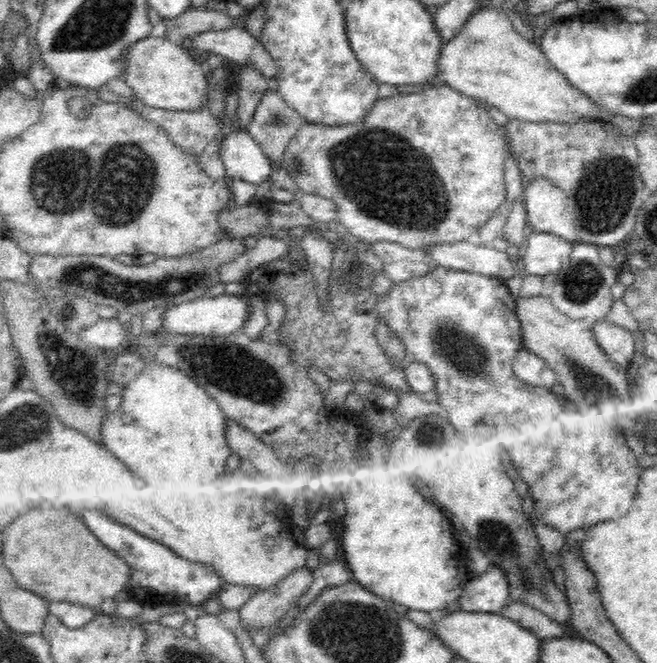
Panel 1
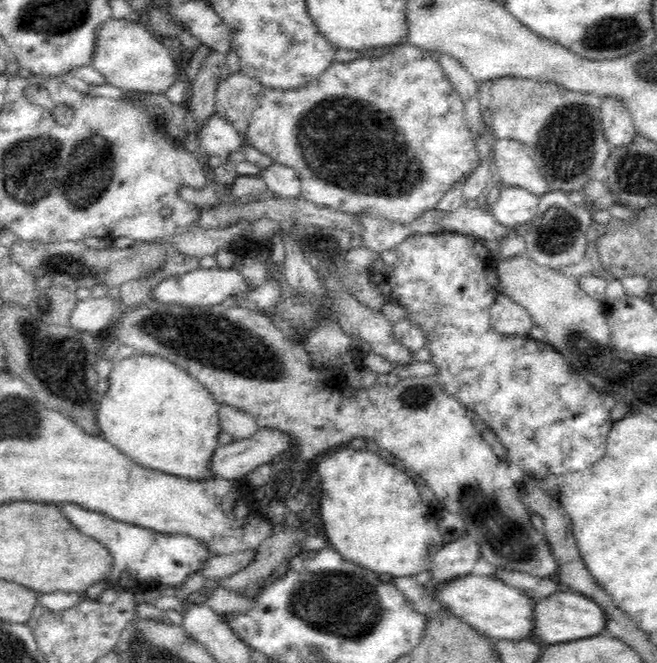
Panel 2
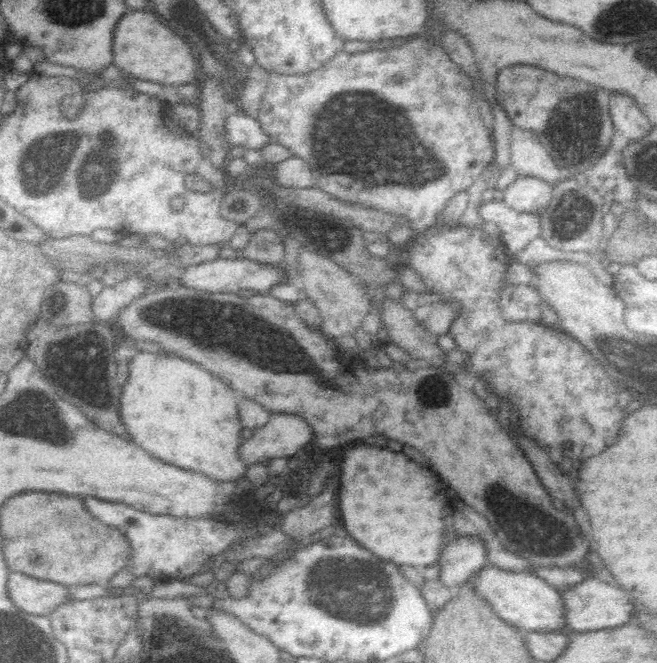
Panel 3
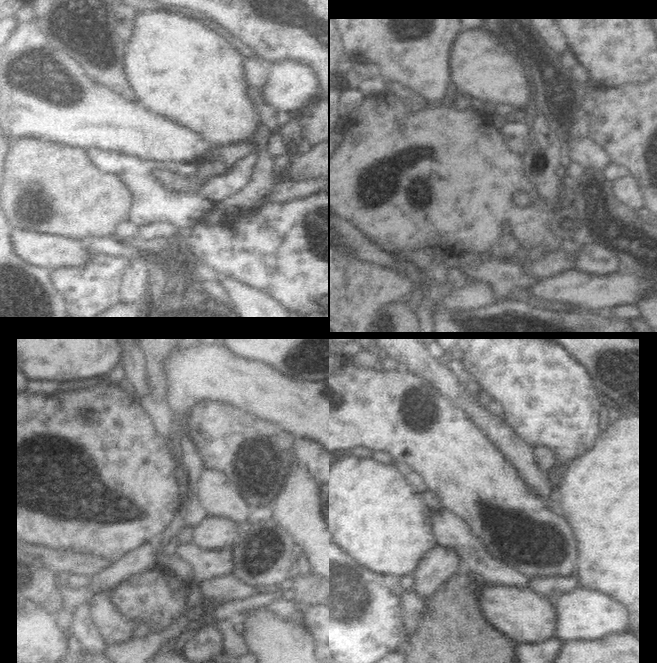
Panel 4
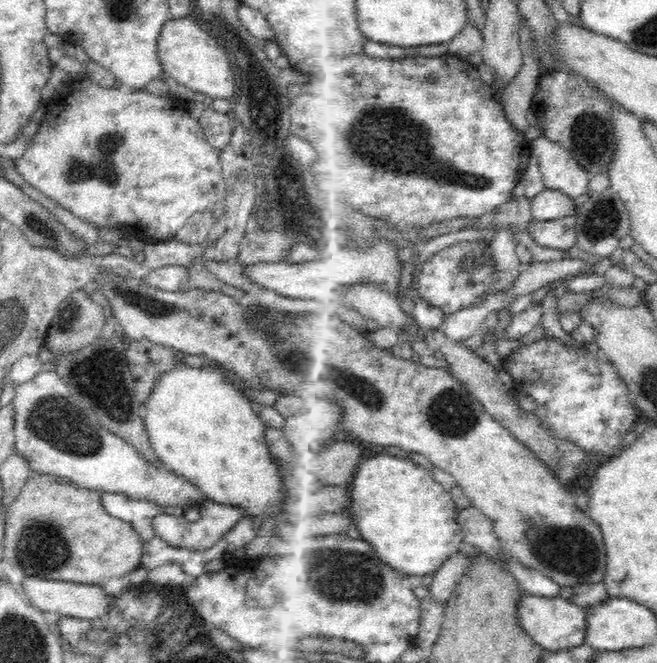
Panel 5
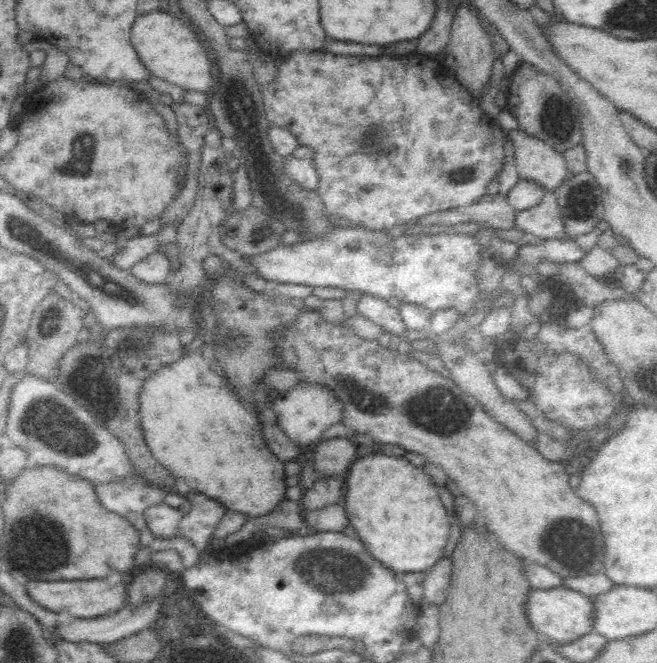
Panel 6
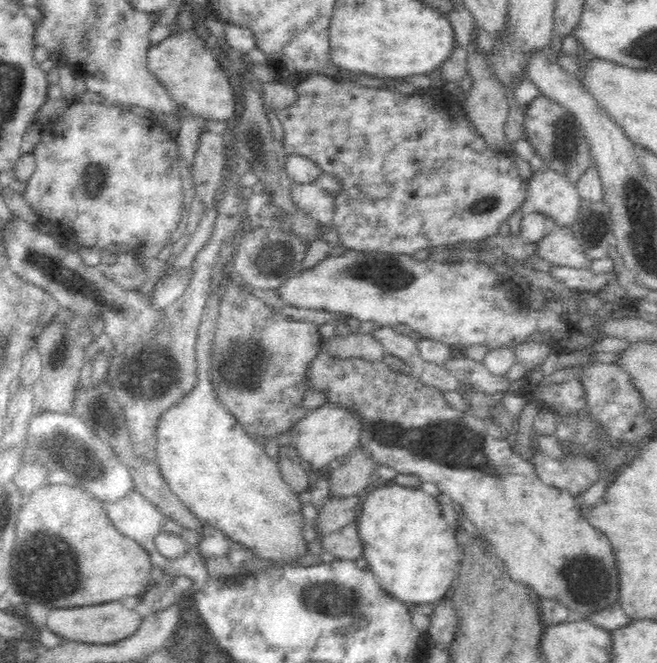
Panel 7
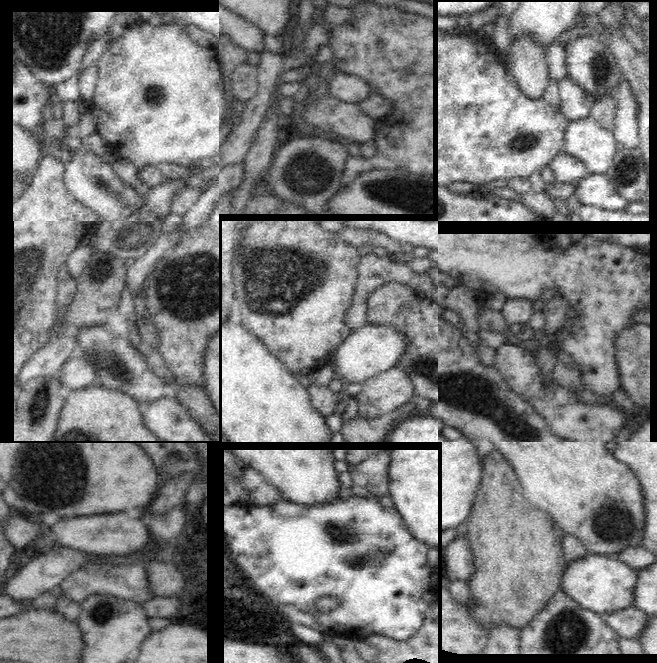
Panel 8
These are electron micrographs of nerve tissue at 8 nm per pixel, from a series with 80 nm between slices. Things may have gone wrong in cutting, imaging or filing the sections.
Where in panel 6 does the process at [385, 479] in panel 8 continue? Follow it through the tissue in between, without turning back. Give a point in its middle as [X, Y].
[332, 519]

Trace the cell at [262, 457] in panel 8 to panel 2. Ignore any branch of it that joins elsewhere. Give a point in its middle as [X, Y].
[156, 413]

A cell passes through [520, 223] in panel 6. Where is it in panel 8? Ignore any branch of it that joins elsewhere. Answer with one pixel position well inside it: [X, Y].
[594, 190]

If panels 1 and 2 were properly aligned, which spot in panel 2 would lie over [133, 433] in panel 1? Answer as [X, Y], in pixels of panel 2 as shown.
[117, 416]

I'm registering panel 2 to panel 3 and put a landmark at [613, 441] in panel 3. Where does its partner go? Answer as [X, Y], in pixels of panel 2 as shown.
[598, 454]

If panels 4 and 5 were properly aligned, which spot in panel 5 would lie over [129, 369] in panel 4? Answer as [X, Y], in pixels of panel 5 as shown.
[473, 37]

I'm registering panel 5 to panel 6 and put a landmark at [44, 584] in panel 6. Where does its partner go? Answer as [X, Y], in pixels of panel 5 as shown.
[48, 584]

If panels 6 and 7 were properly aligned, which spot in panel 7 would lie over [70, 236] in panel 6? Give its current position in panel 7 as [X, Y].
[81, 263]

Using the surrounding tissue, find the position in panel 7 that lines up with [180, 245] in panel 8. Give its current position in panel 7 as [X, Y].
[133, 333]

